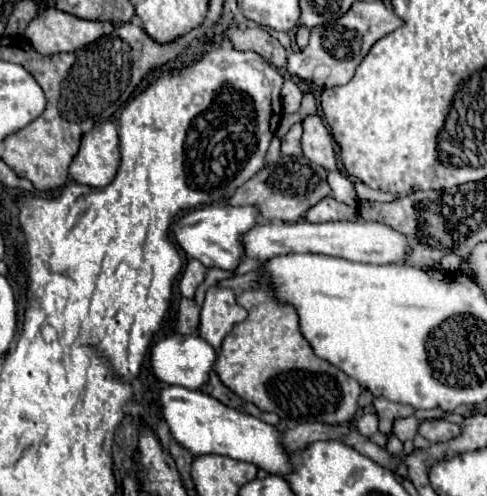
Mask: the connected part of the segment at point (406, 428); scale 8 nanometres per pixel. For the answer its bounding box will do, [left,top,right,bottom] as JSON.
[393,416,419,440]

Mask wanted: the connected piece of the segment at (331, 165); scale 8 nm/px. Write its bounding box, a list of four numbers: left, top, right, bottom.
[303,116,337,170]

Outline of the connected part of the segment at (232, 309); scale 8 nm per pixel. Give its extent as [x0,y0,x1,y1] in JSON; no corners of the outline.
[199,286,247,348]

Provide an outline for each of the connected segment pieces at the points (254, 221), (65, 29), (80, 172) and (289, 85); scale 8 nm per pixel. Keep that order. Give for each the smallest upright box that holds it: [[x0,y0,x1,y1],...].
[[173,204,259,270],[25,8,113,56],[69,119,121,188],[281,80,303,114]]

